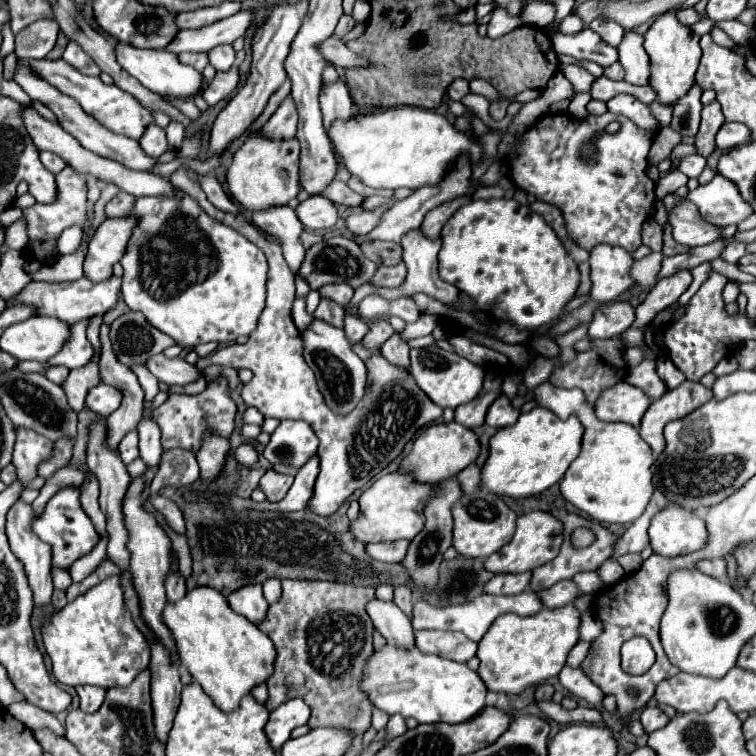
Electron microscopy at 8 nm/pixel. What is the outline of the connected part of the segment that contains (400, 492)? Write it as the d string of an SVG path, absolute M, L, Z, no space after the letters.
M392 472L378 478L368 490L364 490L358 498L360 516L350 522L350 534L362 544L374 542L394 542L400 538L412 540L424 528L422 504L426 504L426 496L430 496L430 484L418 484L412 476Z

